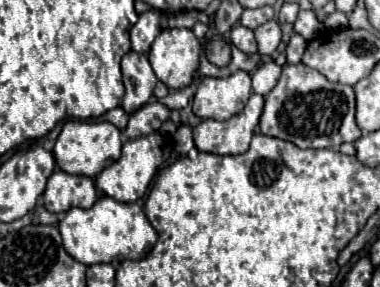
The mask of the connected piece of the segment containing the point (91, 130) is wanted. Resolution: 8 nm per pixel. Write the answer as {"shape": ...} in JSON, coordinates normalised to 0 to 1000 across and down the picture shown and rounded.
{"shape":[[[179,418],[147,488],[137,537],[142,537],[142,557],[158,578],[158,592],[168,592],[174,606],[247,620],[258,599],[268,599],[279,578],[289,578],[289,564],[311,557],[316,523],[321,523],[321,467],[300,432]]]}

